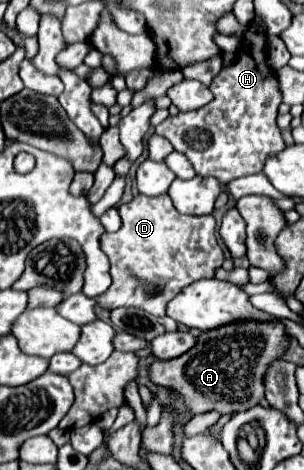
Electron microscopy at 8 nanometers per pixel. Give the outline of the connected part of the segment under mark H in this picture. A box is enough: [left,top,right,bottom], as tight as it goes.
[155,18,285,184]

